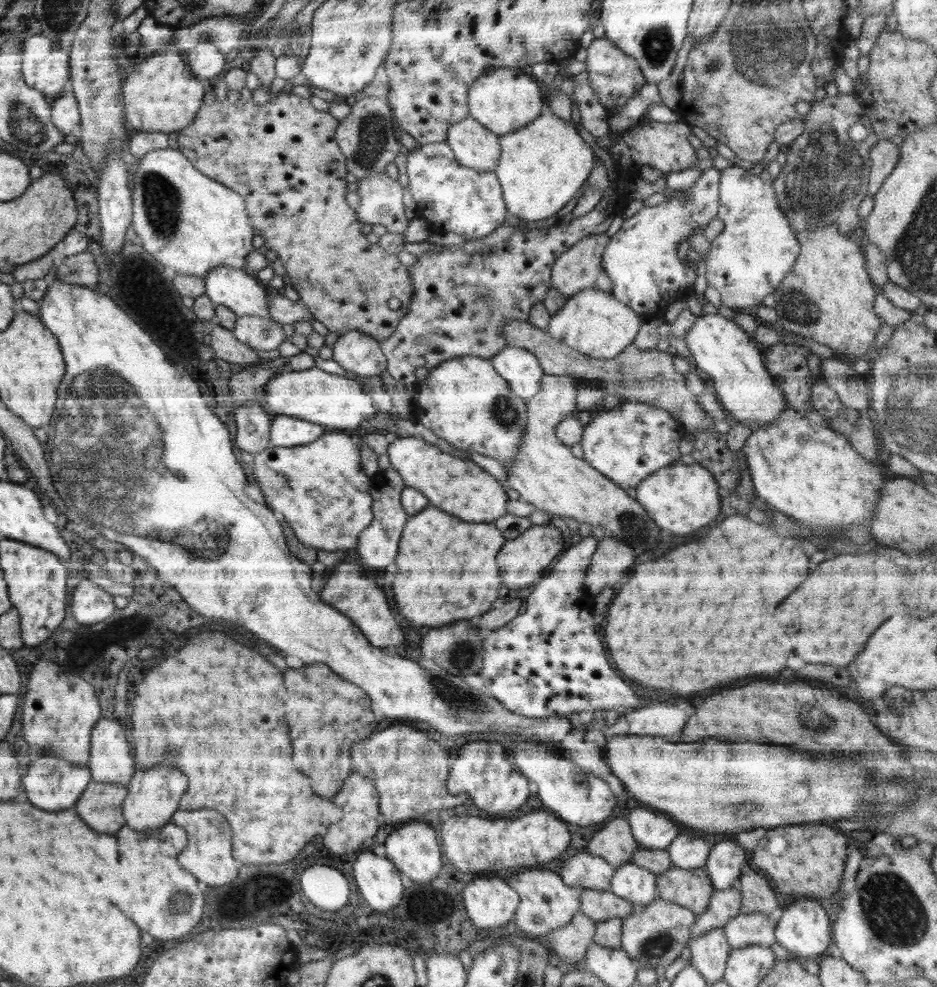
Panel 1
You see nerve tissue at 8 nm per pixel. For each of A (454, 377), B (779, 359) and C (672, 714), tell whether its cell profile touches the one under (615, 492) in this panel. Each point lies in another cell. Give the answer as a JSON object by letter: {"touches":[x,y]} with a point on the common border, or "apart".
{"A":{"touches":[522,434]},"B":"apart","C":"apart"}

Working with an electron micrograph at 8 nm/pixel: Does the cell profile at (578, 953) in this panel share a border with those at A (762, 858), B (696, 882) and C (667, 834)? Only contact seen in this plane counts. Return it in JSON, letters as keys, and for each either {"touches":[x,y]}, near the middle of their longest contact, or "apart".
{"A":"apart","B":"apart","C":"apart"}

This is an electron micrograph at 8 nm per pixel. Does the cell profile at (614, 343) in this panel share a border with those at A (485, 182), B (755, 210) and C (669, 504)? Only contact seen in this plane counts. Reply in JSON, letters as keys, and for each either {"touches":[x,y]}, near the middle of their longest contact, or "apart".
{"A":"apart","B":"apart","C":"apart"}

